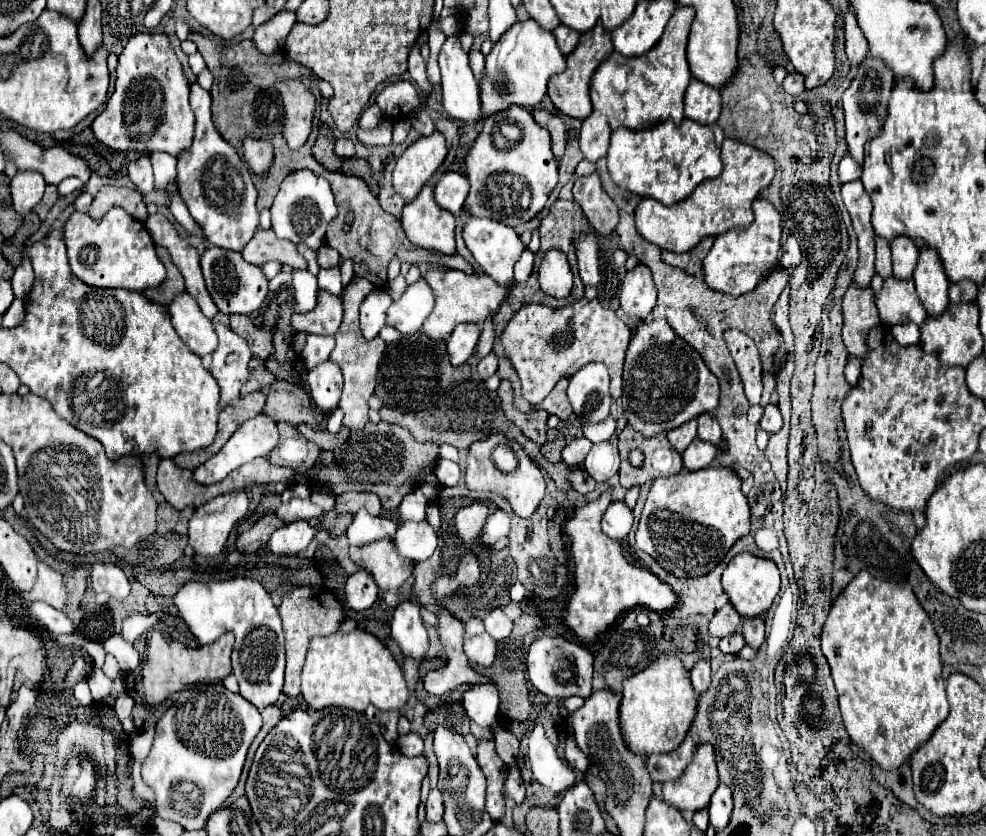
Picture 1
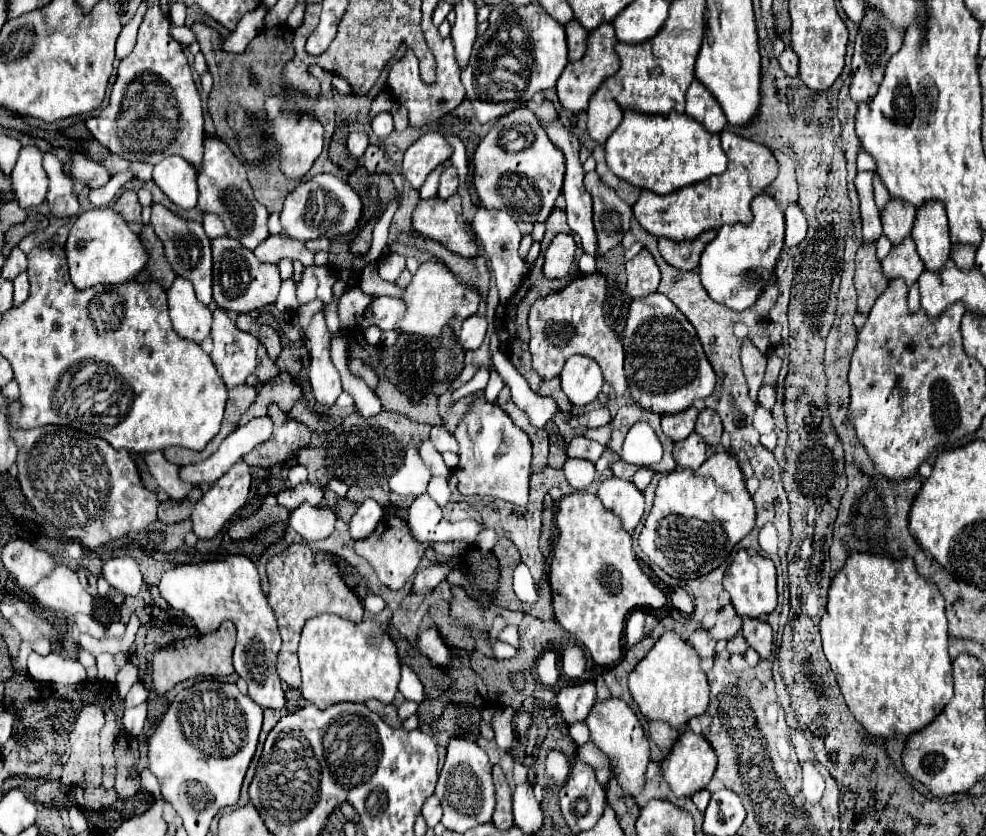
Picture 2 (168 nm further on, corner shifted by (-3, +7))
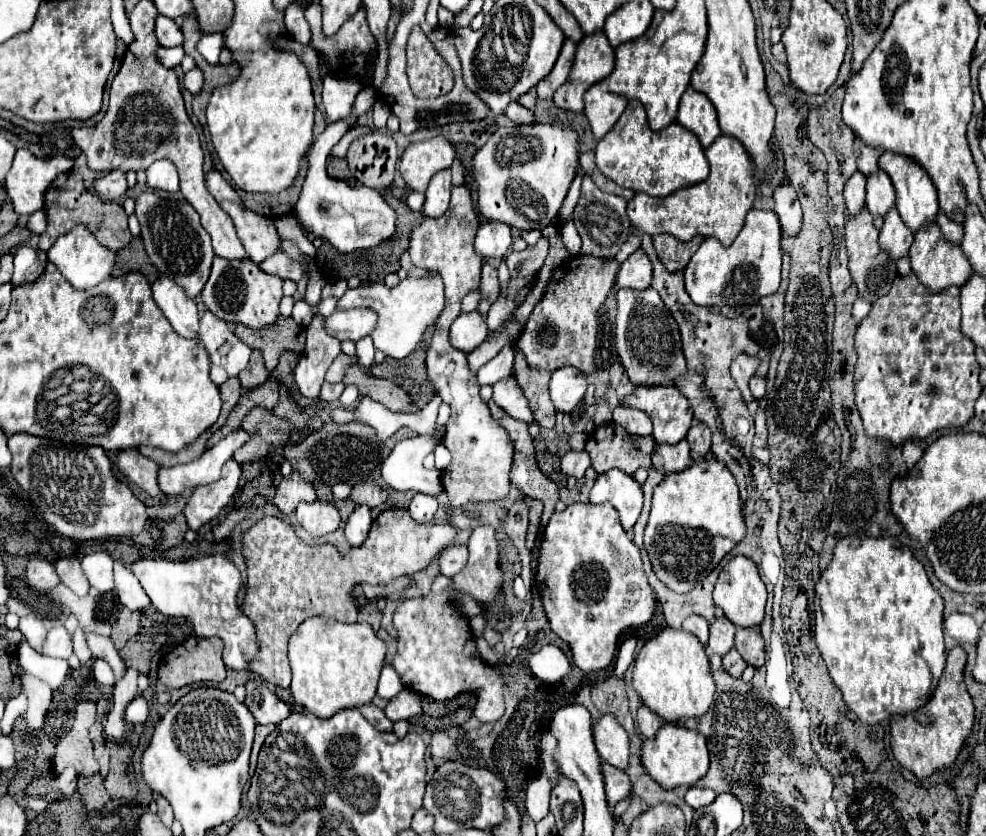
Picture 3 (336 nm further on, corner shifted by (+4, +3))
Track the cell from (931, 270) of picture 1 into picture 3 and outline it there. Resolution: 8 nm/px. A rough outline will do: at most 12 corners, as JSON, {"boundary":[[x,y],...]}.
{"boundary":[[882,154],[904,224],[914,234],[936,222],[934,184],[914,162]]}

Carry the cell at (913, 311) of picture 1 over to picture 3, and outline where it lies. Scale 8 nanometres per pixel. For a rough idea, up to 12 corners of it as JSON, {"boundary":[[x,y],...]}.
{"boundary":[[890,210],[880,230],[880,248],[894,262],[908,254],[914,234],[898,210]]}

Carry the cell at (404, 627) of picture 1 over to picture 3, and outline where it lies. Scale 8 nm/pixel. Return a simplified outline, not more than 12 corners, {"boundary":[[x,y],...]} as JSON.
{"boundary":[[450,546],[440,554],[438,572],[456,576],[468,560],[466,546]]}

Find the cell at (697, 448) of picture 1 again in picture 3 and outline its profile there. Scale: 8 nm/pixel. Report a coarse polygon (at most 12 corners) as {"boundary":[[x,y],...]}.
{"boundary":[[658,444],[652,462],[664,474],[692,466],[690,446]]}

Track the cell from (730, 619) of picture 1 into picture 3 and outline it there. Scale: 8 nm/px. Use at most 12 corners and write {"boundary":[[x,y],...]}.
{"boundary":[[726,616],[710,624],[708,650],[724,656],[734,646],[734,624]]}

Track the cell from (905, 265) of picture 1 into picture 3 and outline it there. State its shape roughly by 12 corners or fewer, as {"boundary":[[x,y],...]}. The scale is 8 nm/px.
{"boundary":[[878,170],[866,184],[866,208],[886,218],[896,206],[896,190]]}

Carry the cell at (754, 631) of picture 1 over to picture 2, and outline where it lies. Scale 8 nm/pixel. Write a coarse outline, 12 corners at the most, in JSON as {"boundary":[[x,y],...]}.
{"boundary":[[743,618],[743,636],[767,660],[773,630],[767,622]]}

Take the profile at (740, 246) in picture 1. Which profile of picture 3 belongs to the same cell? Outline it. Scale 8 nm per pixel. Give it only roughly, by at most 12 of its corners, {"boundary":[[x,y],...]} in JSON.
{"boundary":[[752,208],[732,246],[706,238],[686,292],[734,318],[780,284],[780,222]]}

